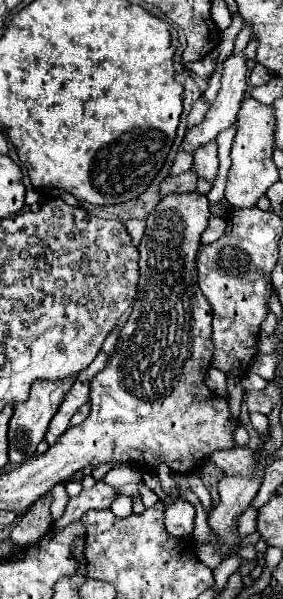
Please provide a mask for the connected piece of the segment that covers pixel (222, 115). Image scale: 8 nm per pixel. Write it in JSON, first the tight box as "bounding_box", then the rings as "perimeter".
{"bounding_box":[181,53,247,153],"perimeter":[[[233,53],[227,59],[221,83],[223,87],[217,99],[211,103],[211,109],[207,111],[205,119],[199,125],[187,129],[185,139],[181,143],[183,151],[195,153],[199,147],[215,141],[221,131],[235,125],[235,117],[241,109],[241,101],[245,97],[247,87],[247,63],[243,55]]]}

